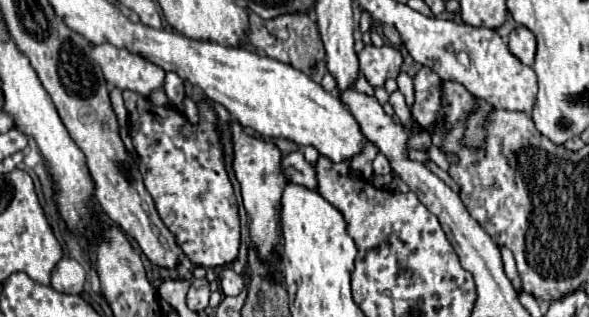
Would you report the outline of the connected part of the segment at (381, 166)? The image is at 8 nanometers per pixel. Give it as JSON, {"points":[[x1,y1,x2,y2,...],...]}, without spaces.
{"points":[[377,153,375,161,373,161,373,173,375,175,389,175,391,173,391,167,389,167,389,161,385,159,385,155]]}

